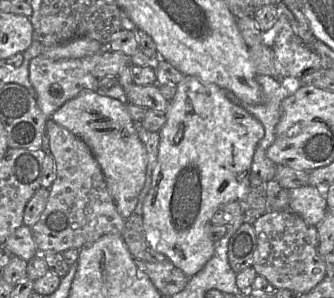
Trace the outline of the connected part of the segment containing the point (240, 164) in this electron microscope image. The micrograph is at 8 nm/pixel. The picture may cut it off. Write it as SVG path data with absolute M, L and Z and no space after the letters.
M185 76L181 82L177 84L177 91L174 97L169 101L169 106L165 112L166 122L159 131L159 147L156 165L152 171L151 186L144 199L142 208L143 226L146 233L146 239L150 246L157 252L166 256L173 265L183 271L189 278L198 273L214 254L214 241L210 238L210 219L214 211L222 204L238 201L245 206L244 215L247 214L248 221L255 220L257 217L268 211L267 198L260 196L252 198L252 190L250 189L250 173L251 165L255 149L259 141L264 136L264 127L260 121L248 113L244 108L231 102L225 95L226 89L222 89L215 84L203 83L193 76Z

